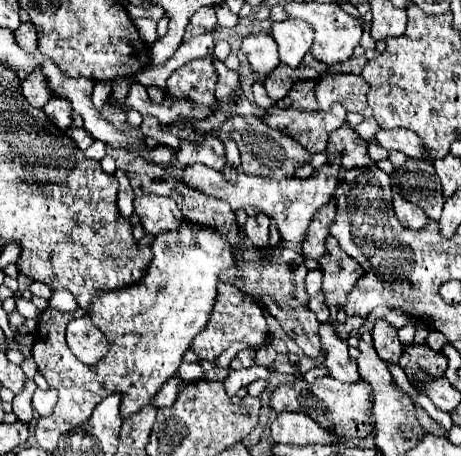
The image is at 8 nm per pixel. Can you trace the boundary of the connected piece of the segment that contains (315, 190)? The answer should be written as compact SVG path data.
M191 164L191 166L183 166L183 178L181 182L191 188L191 190L199 190L201 194L225 200L231 204L233 212L239 209L255 208L259 212L269 214L275 224L277 230L281 234L281 246L287 246L295 252L301 252L303 240L307 236L309 224L313 220L313 216L317 214L317 210L321 210L335 194L337 188L337 178L335 178L335 170L339 170L339 166L335 164L325 164L323 168L319 168L311 178L307 180L289 180L289 182L267 182L263 178L255 178L255 176L245 176L241 174L235 182L227 182L223 180L223 176L203 164Z

